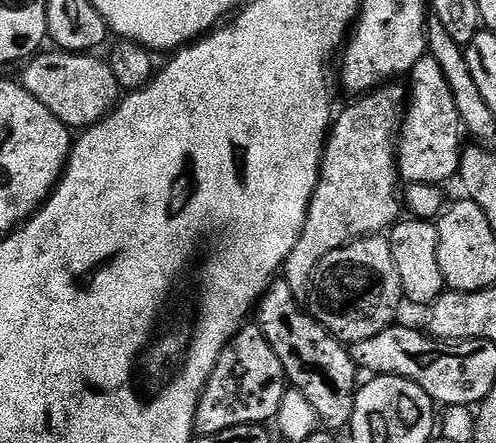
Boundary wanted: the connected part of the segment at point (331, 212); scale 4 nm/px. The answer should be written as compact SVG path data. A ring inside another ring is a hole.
M382 85L375 91L362 94L354 101L350 107L340 108L339 114L334 118L333 125L329 129L328 136L325 140L325 154L321 156L321 172L317 178L317 188L313 190L313 196L309 202L307 209L307 221L303 225L303 233L299 233L299 241L295 241L295 246L291 248L291 253L287 253L287 261L283 268L283 278L287 281L287 285L291 285L294 293L301 293L301 291L308 292L310 290L313 274L319 265L319 261L323 257L327 257L327 253L333 253L335 249L347 246L348 243L353 243L357 239L363 239L371 235L381 235L388 232L389 228L394 223L398 222L399 216L403 211L403 199L399 194L399 187L397 191L397 183L399 184L399 172L397 170L397 140L401 130L401 121L403 112L407 106L407 91L404 86L393 87L397 85Z

